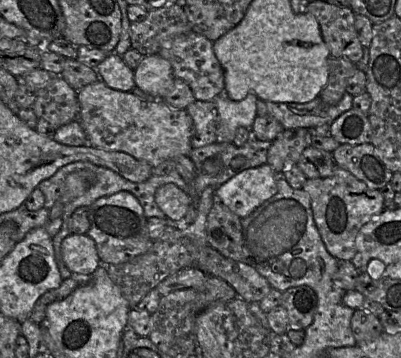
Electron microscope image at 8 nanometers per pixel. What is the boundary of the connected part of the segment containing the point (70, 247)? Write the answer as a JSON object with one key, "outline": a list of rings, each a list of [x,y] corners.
{"outline":[[[70,234],[61,244],[62,259],[73,274],[91,276],[101,265],[95,242],[87,234]]]}

